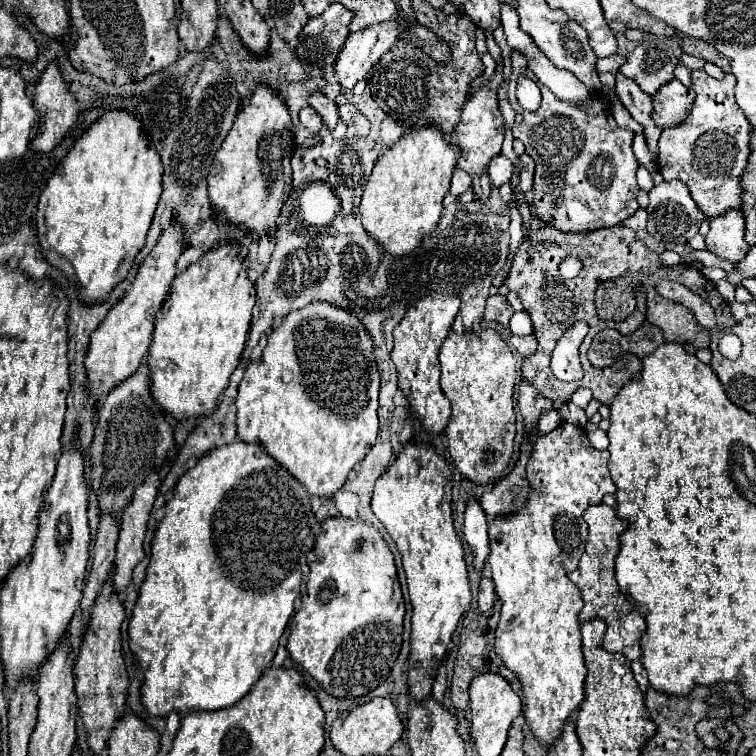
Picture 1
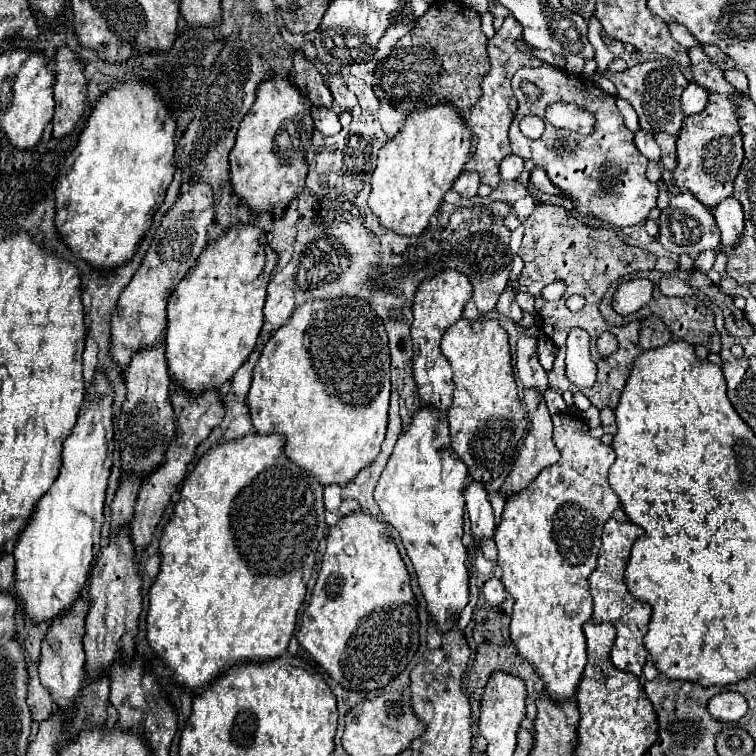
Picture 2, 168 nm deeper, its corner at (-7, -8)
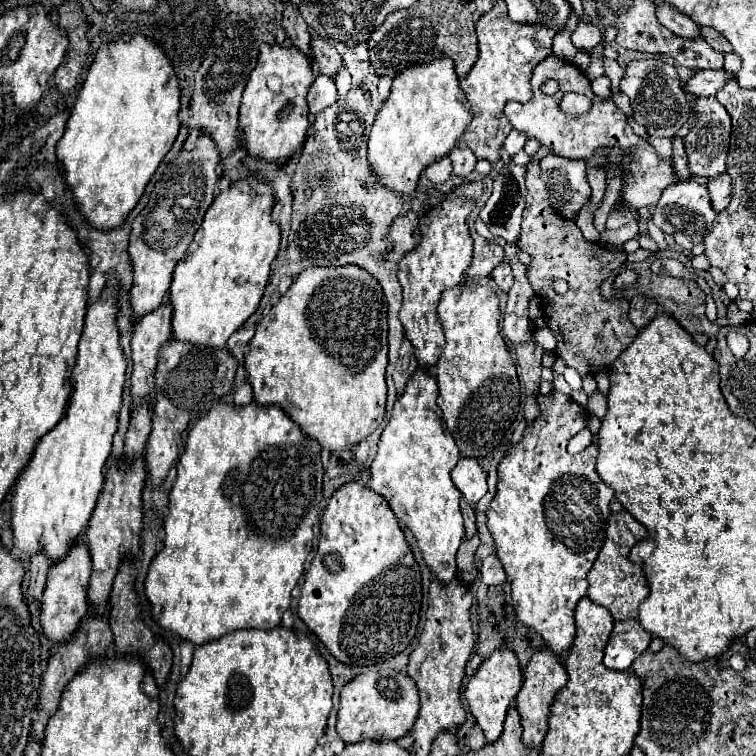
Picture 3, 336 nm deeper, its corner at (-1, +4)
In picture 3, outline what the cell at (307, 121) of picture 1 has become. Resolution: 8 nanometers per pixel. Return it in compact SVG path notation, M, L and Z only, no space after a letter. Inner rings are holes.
M320 74L308 90L310 114L316 116L318 112L322 112L324 108L328 108L332 104L336 104L336 84L332 78Z

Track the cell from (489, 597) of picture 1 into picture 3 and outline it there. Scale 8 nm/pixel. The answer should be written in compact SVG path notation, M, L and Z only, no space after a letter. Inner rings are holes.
M488 556L482 560L482 566L480 566L480 580L486 584L486 586L498 586L498 584L504 584L506 580L506 572L500 564L500 560L496 556Z

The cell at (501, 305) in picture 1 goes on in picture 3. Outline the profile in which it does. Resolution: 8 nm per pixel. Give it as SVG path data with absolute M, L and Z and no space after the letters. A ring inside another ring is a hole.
M502 262L502 264L498 264L494 268L492 278L498 284L498 288L502 288L504 292L510 292L510 288L512 288L512 270L510 270L510 266L506 262Z

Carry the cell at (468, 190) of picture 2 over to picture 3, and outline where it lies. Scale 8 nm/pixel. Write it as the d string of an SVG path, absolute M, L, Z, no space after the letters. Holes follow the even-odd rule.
M454 148L448 158L450 158L450 162L452 162L454 174L460 176L460 178L466 178L466 176L474 170L474 166L476 166L476 156L472 156L470 150Z

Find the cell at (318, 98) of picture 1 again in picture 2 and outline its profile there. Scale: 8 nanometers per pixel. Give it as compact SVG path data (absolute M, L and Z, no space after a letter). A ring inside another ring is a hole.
M300 50L294 52L294 84L308 100L312 100L314 106L332 106L332 94L326 88L322 74Z

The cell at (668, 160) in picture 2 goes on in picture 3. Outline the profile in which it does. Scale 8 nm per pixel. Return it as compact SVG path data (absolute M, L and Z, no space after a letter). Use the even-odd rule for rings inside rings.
M674 138L672 140L672 166L676 168L676 176L680 180L688 180L690 178L690 172L688 172L688 158L686 158L686 152L684 152L684 142L682 138Z

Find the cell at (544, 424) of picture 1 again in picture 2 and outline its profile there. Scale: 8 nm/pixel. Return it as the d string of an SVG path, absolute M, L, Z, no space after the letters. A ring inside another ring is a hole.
M526 388L524 390L524 402L526 402L528 416L530 416L530 430L528 430L528 434L526 434L520 450L518 450L514 468L512 468L512 472L508 474L508 478L506 478L504 486L502 486L504 496L510 496L510 494L516 494L516 492L524 490L538 476L538 472L542 468L554 464L558 460L558 456L560 456L558 448L554 448L554 442L552 442L552 420L550 420L544 396L536 388Z

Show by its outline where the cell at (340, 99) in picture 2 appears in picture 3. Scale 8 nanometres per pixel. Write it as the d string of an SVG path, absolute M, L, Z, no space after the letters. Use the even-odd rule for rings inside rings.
M312 38L312 54L320 68L320 74L336 78L340 70L340 56L336 56L336 48L332 48L324 38Z

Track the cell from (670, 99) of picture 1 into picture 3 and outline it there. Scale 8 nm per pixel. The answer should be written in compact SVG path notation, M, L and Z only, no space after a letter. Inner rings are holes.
M698 70L684 86L684 90L692 96L698 96L698 98L704 98L704 96L714 96L722 86L724 86L724 80L728 78L730 74L724 72L724 70Z

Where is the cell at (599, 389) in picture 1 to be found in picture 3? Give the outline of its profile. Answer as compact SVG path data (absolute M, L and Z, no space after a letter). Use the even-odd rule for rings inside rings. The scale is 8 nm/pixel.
M532 162L528 166L526 188L526 208L518 244L532 256L532 262L526 268L526 276L532 284L534 294L542 300L548 328L556 336L554 354L562 358L566 366L578 370L580 376L588 376L590 370L592 374L604 372L622 354L622 348L638 336L638 330L630 324L628 318L628 300L604 300L600 294L600 284L604 278L616 268L624 266L628 254L624 250L608 250L598 242L588 242L574 218L564 218L552 210L548 190L540 180L538 162ZM558 278L564 278L570 284L570 292L554 292L552 282Z

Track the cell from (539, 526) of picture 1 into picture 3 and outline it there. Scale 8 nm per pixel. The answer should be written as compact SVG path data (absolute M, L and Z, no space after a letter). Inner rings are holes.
M562 392L538 396L542 410L530 426L526 426L522 440L498 464L498 492L488 506L488 530L496 544L496 556L502 562L508 582L512 582L512 604L520 624L538 632L550 652L566 658L574 642L574 608L586 596L586 574L592 568L604 538L606 520L610 514L610 500L614 492L598 476L594 462L598 444L590 444L580 454L566 450L570 438L586 428L586 410Z

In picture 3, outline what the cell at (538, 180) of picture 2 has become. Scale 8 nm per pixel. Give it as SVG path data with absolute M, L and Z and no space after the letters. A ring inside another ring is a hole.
M550 154L540 160L540 172L544 174L542 178L550 192L552 206L564 216L578 216L580 208L591 195L584 162L558 158Z

